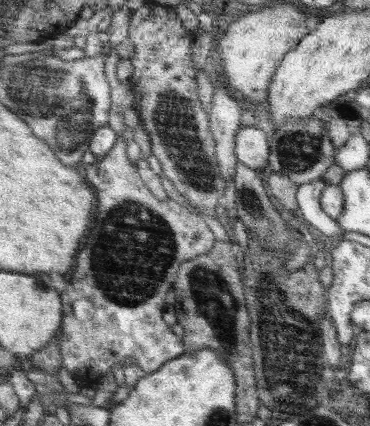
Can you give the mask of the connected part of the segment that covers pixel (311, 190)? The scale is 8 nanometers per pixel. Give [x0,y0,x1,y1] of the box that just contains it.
[295,179,345,236]

